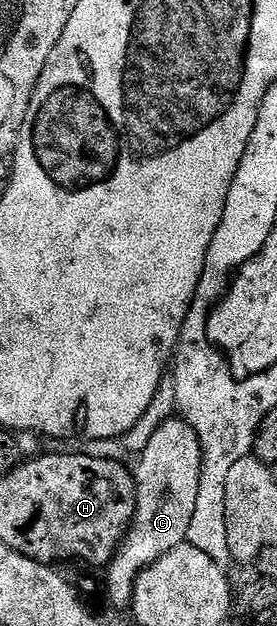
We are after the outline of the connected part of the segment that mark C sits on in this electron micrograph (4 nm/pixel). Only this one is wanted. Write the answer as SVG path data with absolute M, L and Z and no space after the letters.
M180 417L172 418L159 424L150 433L141 451L141 464L135 467L137 512L121 546L104 572L105 591L113 607L123 603L128 608L132 604L133 590L141 572L171 549L182 546L188 537L199 494L201 442L189 423Z

